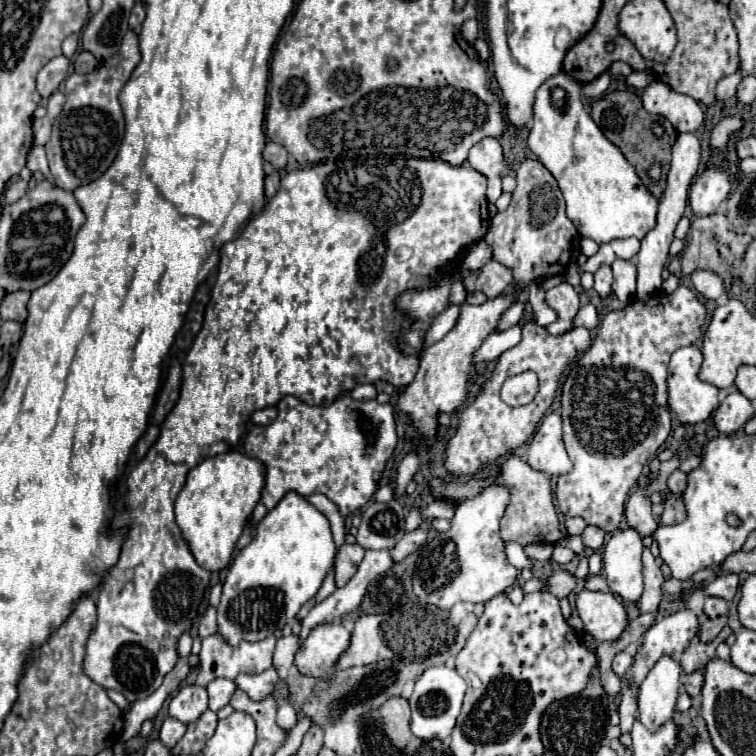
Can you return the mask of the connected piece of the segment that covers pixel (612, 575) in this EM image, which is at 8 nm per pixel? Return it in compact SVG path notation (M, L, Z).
M624 529L616 535L610 537L610 541L604 545L604 573L606 573L606 581L610 591L618 593L624 601L628 603L636 603L642 593L644 593L644 583L642 583L642 552L644 545L640 535L634 529Z

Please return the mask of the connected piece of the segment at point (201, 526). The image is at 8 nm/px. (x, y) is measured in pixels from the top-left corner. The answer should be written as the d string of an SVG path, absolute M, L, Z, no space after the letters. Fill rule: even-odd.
M238 451L208 457L186 477L174 515L196 563L206 571L220 571L232 561L236 541L244 529L248 515L254 511L264 489L264 465Z

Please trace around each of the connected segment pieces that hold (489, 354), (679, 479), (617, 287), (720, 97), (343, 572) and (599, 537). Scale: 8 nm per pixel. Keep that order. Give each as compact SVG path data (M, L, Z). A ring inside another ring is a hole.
M514 325L504 333L492 333L486 337L486 341L478 347L478 353L474 353L474 363L482 361L494 361L498 359L506 349L512 349L520 343L520 327Z
M674 471L667 482L670 491L674 494L680 494L686 489L686 475L682 471Z
M618 259L612 263L612 271L614 271L612 291L616 293L620 303L630 301L630 297L634 297L636 293L636 265L632 261Z
M734 73L730 77L720 79L718 85L716 85L716 101L728 101L728 99L732 99L734 93L736 93L736 87L740 83L740 79L742 79L740 73Z
M344 543L338 551L338 557L336 557L336 565L334 565L334 571L336 571L336 587L344 587L352 575L358 571L358 565L364 557L364 549L360 545L348 545Z
M588 525L588 527L584 529L584 533L582 533L582 541L584 541L584 545L586 545L588 549L596 551L596 549L600 549L602 543L604 543L604 531L598 529L598 527L594 527L594 525Z

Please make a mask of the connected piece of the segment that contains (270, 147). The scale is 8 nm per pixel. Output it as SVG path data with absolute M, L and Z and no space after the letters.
M268 141L266 147L264 147L264 151L262 151L262 157L264 157L266 161L270 161L276 169L282 169L282 167L286 167L288 151L286 151L282 145L278 145L278 143L274 143L274 141Z

